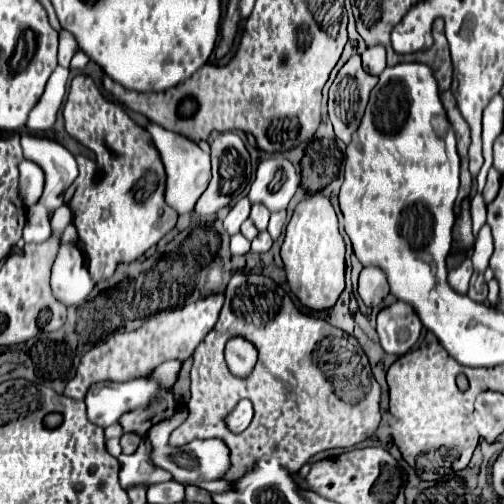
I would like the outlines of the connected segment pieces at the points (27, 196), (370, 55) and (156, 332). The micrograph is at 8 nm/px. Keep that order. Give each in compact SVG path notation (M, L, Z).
M23 160L19 164L21 170L21 184L19 184L19 196L25 202L25 206L33 206L41 192L43 192L43 172L37 164Z
M381 44L371 46L363 52L363 68L369 74L381 74L385 70L385 48Z
M211 294L207 298L201 298L193 303L185 303L181 306L173 306L161 310L149 318L145 326L133 332L125 334L113 334L107 342L93 346L83 358L77 368L77 374L69 384L65 386L65 396L73 400L83 400L85 392L91 384L97 382L129 382L133 378L149 376L153 368L157 368L161 362L177 358L187 360L193 356L195 348L201 344L201 340L213 330L219 310L223 306L223 294Z

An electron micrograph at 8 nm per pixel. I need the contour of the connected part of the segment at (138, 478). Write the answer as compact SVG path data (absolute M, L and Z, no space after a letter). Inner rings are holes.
M147 440L139 444L135 454L131 456L121 454L117 460L121 464L119 482L123 488L129 488L133 484L152 485L172 480L169 472L161 468L153 468L153 464L149 464L149 442Z

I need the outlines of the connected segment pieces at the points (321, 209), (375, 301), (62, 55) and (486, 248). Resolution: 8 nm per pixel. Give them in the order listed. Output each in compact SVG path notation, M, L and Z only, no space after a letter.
M318 192L297 204L287 224L281 258L285 264L289 288L301 304L313 310L335 306L339 294L345 288L345 240L339 232L337 214L327 196Z
M367 266L359 274L359 296L365 306L379 306L389 294L389 284L385 272L377 266Z
M63 30L59 38L59 66L69 68L69 62L73 58L73 52L77 50L77 42L73 40L73 34Z
M485 224L481 230L479 230L479 236L477 236L477 242L475 242L475 248L473 248L473 268L477 272L485 272L487 266L489 266L489 258L493 254L493 242L491 242L491 228Z

